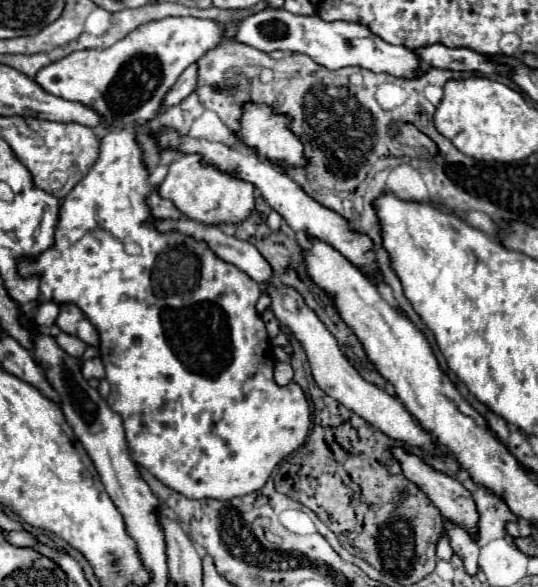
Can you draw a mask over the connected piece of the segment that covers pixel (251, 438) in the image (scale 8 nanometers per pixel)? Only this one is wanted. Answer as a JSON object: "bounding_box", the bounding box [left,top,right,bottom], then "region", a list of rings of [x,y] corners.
{"bounding_box":[18,17,310,501],"region":[[[168,17],[168,19],[160,19],[160,21],[152,21],[146,23],[142,27],[138,27],[136,31],[132,31],[130,35],[126,35],[122,41],[118,41],[116,45],[108,47],[108,49],[86,49],[86,51],[74,51],[70,55],[66,55],[60,61],[54,61],[46,67],[42,67],[34,81],[48,93],[68,99],[68,101],[80,101],[92,109],[96,109],[100,115],[104,115],[106,123],[108,123],[108,131],[106,137],[102,139],[100,145],[100,157],[94,163],[94,167],[88,171],[88,175],[66,195],[62,207],[60,207],[60,215],[58,215],[58,225],[56,225],[56,243],[36,255],[36,257],[26,257],[18,261],[18,275],[20,277],[40,277],[40,295],[46,301],[56,301],[56,303],[74,303],[78,305],[84,315],[88,317],[90,323],[94,323],[98,335],[100,335],[100,355],[104,359],[104,367],[106,367],[106,379],[112,385],[112,391],[108,395],[108,405],[112,407],[112,411],[116,411],[122,421],[124,421],[124,431],[126,431],[126,439],[128,439],[128,447],[132,451],[132,459],[148,469],[152,475],[156,475],[164,485],[168,485],[170,489],[178,491],[178,493],[188,493],[188,499],[218,499],[218,501],[226,501],[226,499],[234,499],[234,497],[242,497],[242,495],[250,495],[254,491],[260,491],[266,481],[270,479],[274,467],[286,457],[290,455],[294,449],[298,449],[310,429],[310,407],[308,401],[302,393],[302,389],[292,383],[288,387],[278,387],[274,383],[272,371],[274,371],[274,363],[276,357],[272,353],[272,345],[264,327],[264,321],[260,319],[260,315],[256,313],[254,305],[258,301],[258,297],[262,295],[262,287],[250,279],[248,275],[244,275],[244,271],[240,271],[238,267],[232,267],[230,263],[218,259],[212,251],[208,251],[206,243],[194,241],[192,237],[180,235],[176,231],[170,233],[158,233],[154,227],[146,227],[144,221],[152,219],[148,207],[146,207],[146,195],[152,191],[152,187],[148,185],[148,173],[142,165],[142,153],[138,149],[138,145],[134,143],[134,127],[138,121],[150,121],[152,117],[158,115],[158,111],[162,109],[160,101],[166,95],[166,91],[176,83],[176,79],[180,77],[180,73],[192,65],[194,61],[198,61],[206,51],[210,51],[212,47],[216,47],[216,43],[220,43],[222,39],[222,31],[216,23],[206,21],[206,19],[196,19],[196,17]]]}

